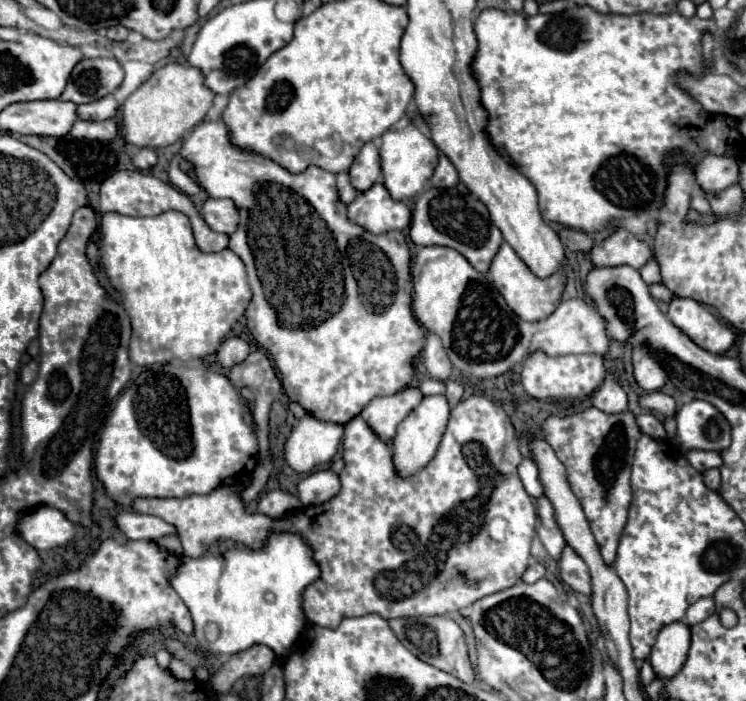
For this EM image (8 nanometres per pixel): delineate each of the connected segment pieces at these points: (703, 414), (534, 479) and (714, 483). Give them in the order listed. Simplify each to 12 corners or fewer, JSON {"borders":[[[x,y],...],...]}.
{"borders":[[[706,400],[684,404],[682,450],[726,450],[730,424]],[[522,458],[518,474],[526,492],[540,498],[544,488],[532,458]],[[710,468],[704,472],[704,484],[710,490],[720,488],[720,470]]]}

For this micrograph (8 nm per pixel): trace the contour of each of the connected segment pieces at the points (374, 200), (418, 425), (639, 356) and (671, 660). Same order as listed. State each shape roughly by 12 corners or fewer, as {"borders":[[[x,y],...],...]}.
{"borders":[[[376,182],[348,204],[372,234],[406,230],[412,212]],[[424,396],[392,440],[400,476],[436,454],[450,404]],[[640,346],[632,352],[634,378],[644,390],[660,390],[666,372]],[[664,626],[652,646],[656,676],[672,678],[686,662],[690,628]]]}

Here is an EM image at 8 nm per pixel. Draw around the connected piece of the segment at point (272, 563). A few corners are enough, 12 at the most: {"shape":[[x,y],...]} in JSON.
{"shape":[[304,538],[180,556],[206,654],[286,656],[320,566]]}

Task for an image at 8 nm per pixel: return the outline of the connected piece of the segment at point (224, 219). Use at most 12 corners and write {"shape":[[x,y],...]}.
{"shape":[[208,198],[202,216],[212,230],[232,234],[238,208]]}

